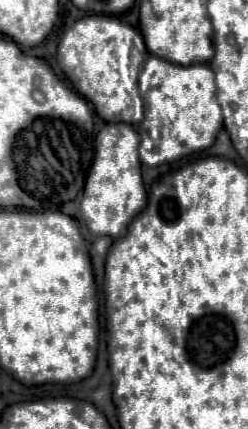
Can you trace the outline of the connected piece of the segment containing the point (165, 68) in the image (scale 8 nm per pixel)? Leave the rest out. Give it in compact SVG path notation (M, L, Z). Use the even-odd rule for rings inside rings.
M152 55L138 77L138 85L144 99L144 121L138 125L140 161L144 165L158 167L202 151L214 143L218 131L226 130L216 101L214 73L208 65L182 67Z

